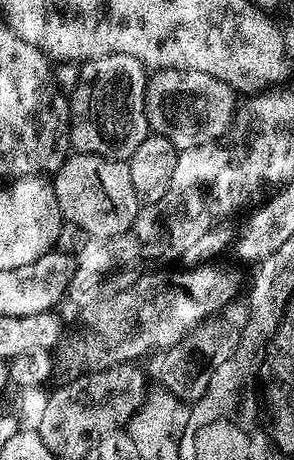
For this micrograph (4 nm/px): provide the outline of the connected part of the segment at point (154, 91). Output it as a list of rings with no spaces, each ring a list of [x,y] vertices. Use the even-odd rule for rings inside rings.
[[[154,70],[145,80],[145,121],[152,134],[163,137],[178,152],[216,143],[233,124],[239,106],[234,88],[207,73]]]

